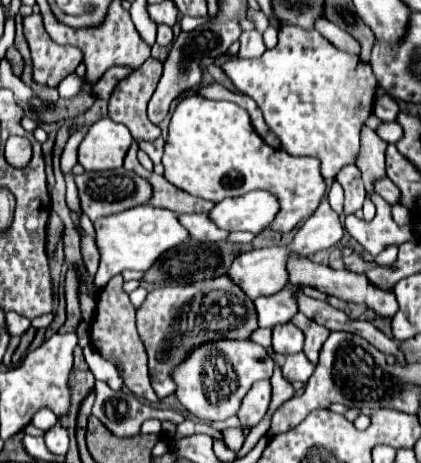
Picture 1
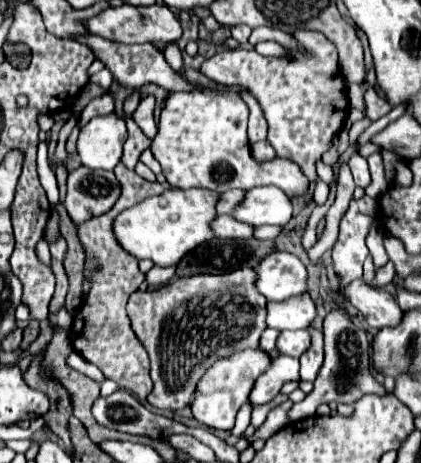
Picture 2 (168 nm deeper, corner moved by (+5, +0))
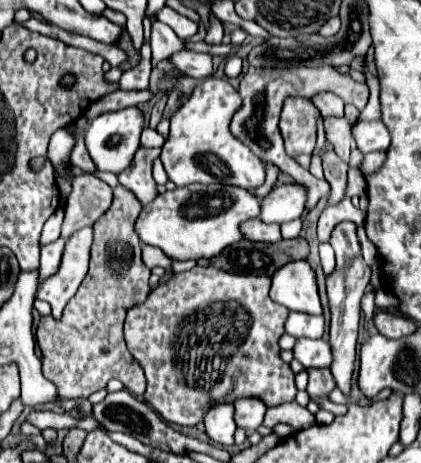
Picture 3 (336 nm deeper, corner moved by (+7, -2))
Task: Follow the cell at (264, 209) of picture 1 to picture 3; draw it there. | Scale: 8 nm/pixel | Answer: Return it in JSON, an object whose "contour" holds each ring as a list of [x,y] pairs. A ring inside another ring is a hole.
{"contour":[[[286,183],[274,187],[260,201],[260,221],[264,223],[286,223],[302,215],[306,205],[306,193],[302,185]]]}

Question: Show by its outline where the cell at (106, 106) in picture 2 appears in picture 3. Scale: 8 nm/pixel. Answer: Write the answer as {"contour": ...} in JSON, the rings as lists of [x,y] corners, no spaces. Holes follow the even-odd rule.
{"contour":[[[145,41],[140,47],[142,53],[142,61],[136,69],[124,71],[124,75],[118,81],[118,89],[120,91],[146,91],[148,89],[148,79],[150,79],[150,45]]]}

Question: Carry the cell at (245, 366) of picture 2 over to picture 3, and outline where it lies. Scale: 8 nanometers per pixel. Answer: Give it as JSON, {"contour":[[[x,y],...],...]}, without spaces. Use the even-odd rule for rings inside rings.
{"contour":[[[220,401],[212,405],[204,415],[204,427],[212,441],[216,441],[222,447],[234,445],[234,403],[232,401]]]}

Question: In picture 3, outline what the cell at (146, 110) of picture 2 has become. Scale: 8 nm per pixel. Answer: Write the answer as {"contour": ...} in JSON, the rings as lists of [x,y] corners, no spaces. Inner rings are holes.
{"contour":[[[146,127],[146,129],[142,131],[140,141],[142,141],[142,145],[144,145],[144,147],[160,147],[160,145],[164,143],[164,137],[162,137],[158,131],[154,131],[154,129]]]}

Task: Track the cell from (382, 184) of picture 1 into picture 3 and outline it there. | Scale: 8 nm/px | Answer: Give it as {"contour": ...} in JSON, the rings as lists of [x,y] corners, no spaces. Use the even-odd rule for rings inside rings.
{"contour":[[[326,117],[324,119],[326,127],[326,139],[332,143],[336,155],[344,161],[350,163],[350,123],[346,117]]]}

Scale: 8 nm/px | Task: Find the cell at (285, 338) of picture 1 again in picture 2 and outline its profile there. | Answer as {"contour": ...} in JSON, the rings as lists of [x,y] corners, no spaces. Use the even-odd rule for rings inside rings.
{"contour":[[[282,331],[278,337],[276,347],[290,357],[300,357],[310,347],[310,333],[308,331]]]}

